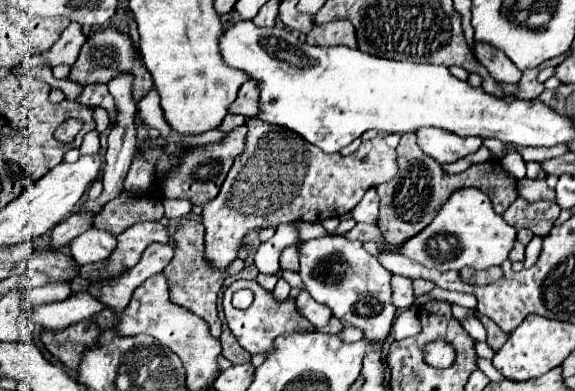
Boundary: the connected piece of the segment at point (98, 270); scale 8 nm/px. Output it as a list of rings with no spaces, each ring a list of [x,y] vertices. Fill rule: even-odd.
[[[141,222],[119,234],[117,242],[119,244],[115,252],[109,256],[107,262],[83,266],[81,276],[91,282],[117,276],[123,268],[133,268],[151,242],[169,242],[169,234],[159,222]]]

